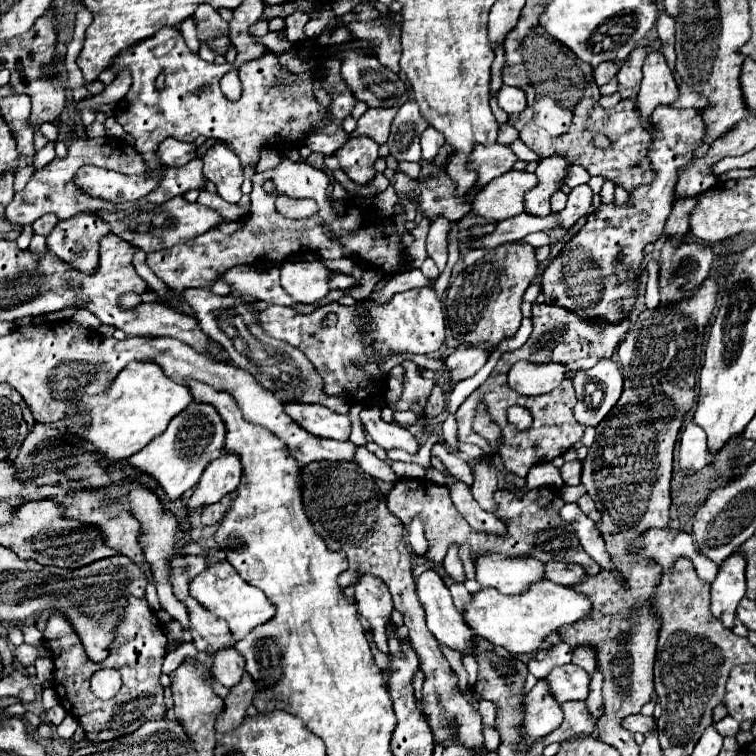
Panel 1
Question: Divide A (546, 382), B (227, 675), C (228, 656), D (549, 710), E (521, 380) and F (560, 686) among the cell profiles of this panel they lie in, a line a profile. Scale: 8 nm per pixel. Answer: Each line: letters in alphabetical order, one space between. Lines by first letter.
A E
B C
D
F

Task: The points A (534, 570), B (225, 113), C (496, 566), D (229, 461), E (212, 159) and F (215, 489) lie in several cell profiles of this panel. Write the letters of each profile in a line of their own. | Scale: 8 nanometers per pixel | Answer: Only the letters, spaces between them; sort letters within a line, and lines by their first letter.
A C
B
D F
E

